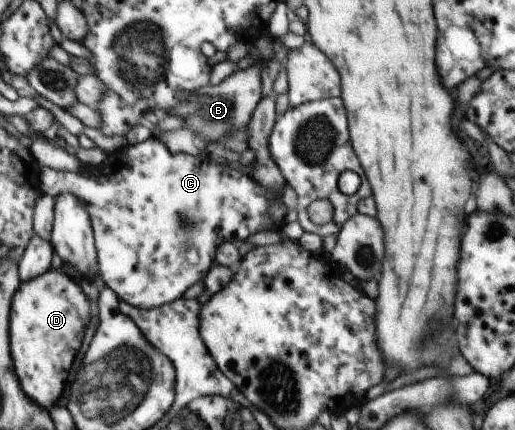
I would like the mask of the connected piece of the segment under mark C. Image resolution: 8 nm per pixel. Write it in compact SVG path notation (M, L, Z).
M153 136L134 145L128 144L114 155L108 156L101 165L89 168L87 171L68 172L41 166L41 182L43 192L53 196L55 199L57 199L60 194L71 194L73 197L76 197L81 204L84 203L94 233L94 244L96 245L96 252L98 255L100 276L105 285L110 287L113 291L116 291L121 301L144 310L153 310L167 305L171 303L171 301L175 302L179 297L183 297L183 293L185 293L191 285L202 281L207 273L209 273L212 263L216 262L216 251L224 241L230 241L235 245L239 245L239 243L245 241L249 235L253 235L259 231L280 229L286 223L285 217L288 212L285 205L281 202L281 199L271 196L264 187L261 187L251 176L244 174L243 171L233 170L227 167L225 163L223 165L216 164L207 156L207 151L203 151L203 155L201 156L172 152L166 144L161 143L157 138L153 138Z

